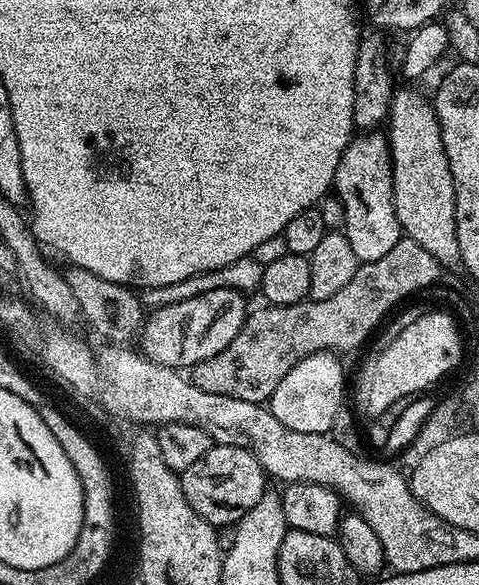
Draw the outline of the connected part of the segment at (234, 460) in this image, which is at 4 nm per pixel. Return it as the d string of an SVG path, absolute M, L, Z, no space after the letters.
M215 445L181 472L179 481L189 505L215 528L231 526L266 494L268 477L251 452L231 445Z

